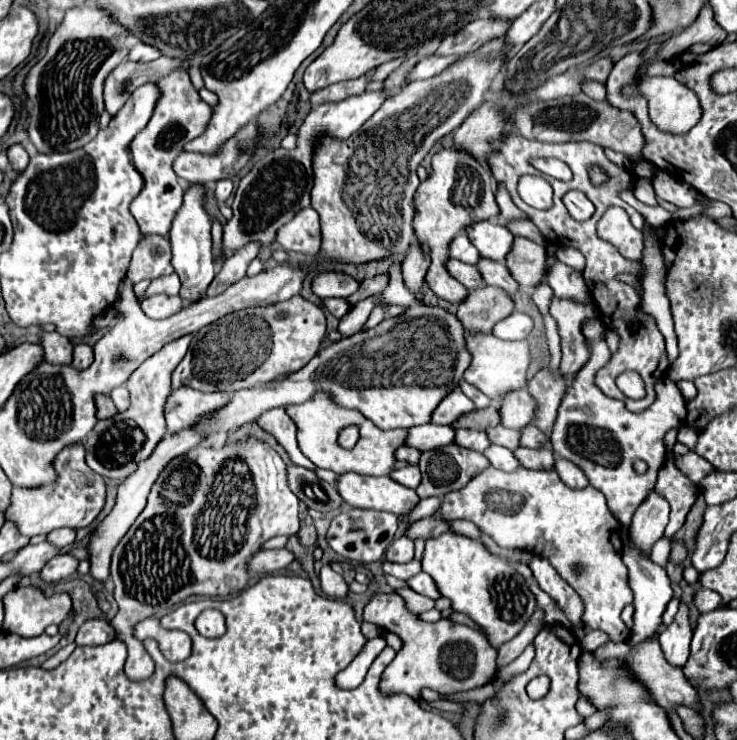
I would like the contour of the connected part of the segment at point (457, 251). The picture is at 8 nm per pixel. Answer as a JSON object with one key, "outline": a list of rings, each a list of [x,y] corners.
{"outline":[[[458,234],[458,236],[450,242],[448,250],[450,250],[450,258],[462,260],[462,262],[466,262],[466,264],[476,264],[478,258],[480,258],[478,250],[472,246],[472,242],[466,238],[466,234]]]}

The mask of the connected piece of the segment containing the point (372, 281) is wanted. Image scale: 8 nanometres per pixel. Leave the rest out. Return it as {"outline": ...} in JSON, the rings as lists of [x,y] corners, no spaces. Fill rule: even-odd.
{"outline":[[[379,274],[371,278],[365,278],[360,283],[360,288],[352,296],[346,298],[348,303],[353,306],[357,302],[373,295],[380,295],[389,283],[387,274]]]}

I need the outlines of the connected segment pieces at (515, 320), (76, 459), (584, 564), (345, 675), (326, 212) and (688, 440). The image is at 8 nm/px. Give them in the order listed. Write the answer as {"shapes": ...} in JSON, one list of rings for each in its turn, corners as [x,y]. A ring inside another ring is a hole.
{"shapes":[[[[512,312],[508,318],[494,324],[492,334],[502,340],[524,340],[530,330],[532,330],[530,316],[520,314],[520,312]]],[[[70,446],[58,454],[54,462],[58,470],[58,480],[50,486],[42,486],[38,490],[22,490],[14,488],[10,506],[4,512],[4,518],[12,522],[20,534],[24,536],[38,536],[38,534],[50,534],[56,528],[70,526],[70,528],[82,528],[88,526],[98,512],[104,506],[106,500],[106,484],[104,478],[94,474],[86,462],[84,462],[84,450],[82,446]]],[[[488,466],[478,476],[474,476],[470,484],[466,484],[462,490],[446,494],[446,498],[442,500],[440,514],[446,520],[462,518],[474,522],[484,534],[488,534],[502,548],[518,548],[546,558],[582,598],[584,626],[590,630],[606,632],[614,642],[626,640],[628,628],[624,626],[620,612],[624,610],[624,606],[632,604],[632,594],[626,578],[626,566],[622,562],[620,524],[610,514],[606,506],[606,496],[600,490],[592,486],[588,486],[586,490],[570,490],[554,470],[528,470],[518,466],[514,472],[502,472]],[[572,566],[578,566],[578,572],[574,572]]],[[[383,635],[368,640],[358,656],[342,672],[336,674],[337,687],[345,690],[358,687],[363,682],[374,659],[386,645]]],[[[506,36],[486,42],[482,48],[470,52],[458,62],[450,64],[442,74],[412,82],[402,88],[398,94],[388,98],[386,104],[350,138],[320,138],[314,146],[312,170],[314,170],[314,188],[312,188],[312,208],[320,214],[322,224],[322,248],[316,260],[342,260],[342,262],[370,262],[386,256],[404,256],[412,238],[414,238],[414,192],[420,184],[416,176],[418,164],[432,150],[434,142],[442,140],[450,130],[456,130],[482,102],[486,102],[486,92],[492,86],[492,80],[502,70],[512,44],[506,42]]],[[[684,424],[684,426],[680,426],[680,430],[678,430],[678,436],[676,436],[676,440],[678,440],[678,442],[682,442],[682,444],[686,444],[690,450],[694,448],[694,442],[696,442],[696,438],[698,438],[698,432],[694,432],[692,428],[688,428],[686,424]]]]}

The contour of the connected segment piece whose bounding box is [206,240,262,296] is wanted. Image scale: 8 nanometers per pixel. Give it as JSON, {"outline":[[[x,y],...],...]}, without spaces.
{"outline":[[[252,240],[246,246],[242,246],[236,254],[232,254],[230,258],[226,258],[222,270],[216,274],[216,278],[210,284],[210,290],[206,294],[208,296],[218,296],[228,286],[232,286],[236,280],[244,278],[246,276],[246,270],[248,270],[248,264],[258,256],[260,250],[262,250],[262,244],[256,242],[256,240]]]}

